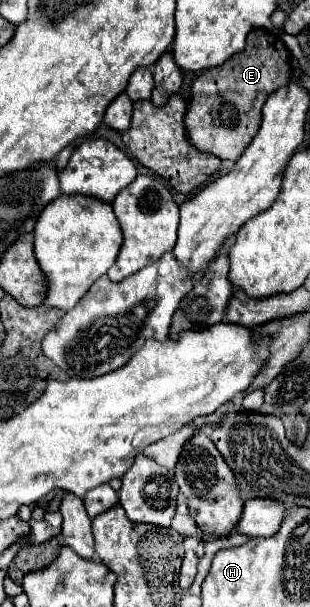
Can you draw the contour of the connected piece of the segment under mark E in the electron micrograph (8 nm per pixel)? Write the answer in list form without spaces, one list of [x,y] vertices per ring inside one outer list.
[[[252,30],[246,38],[246,48],[228,58],[228,66],[222,64],[208,68],[196,76],[192,84],[190,108],[184,120],[190,142],[198,150],[236,162],[258,132],[262,104],[266,102],[268,94],[288,82],[290,70],[290,52],[284,40],[272,32]]]

